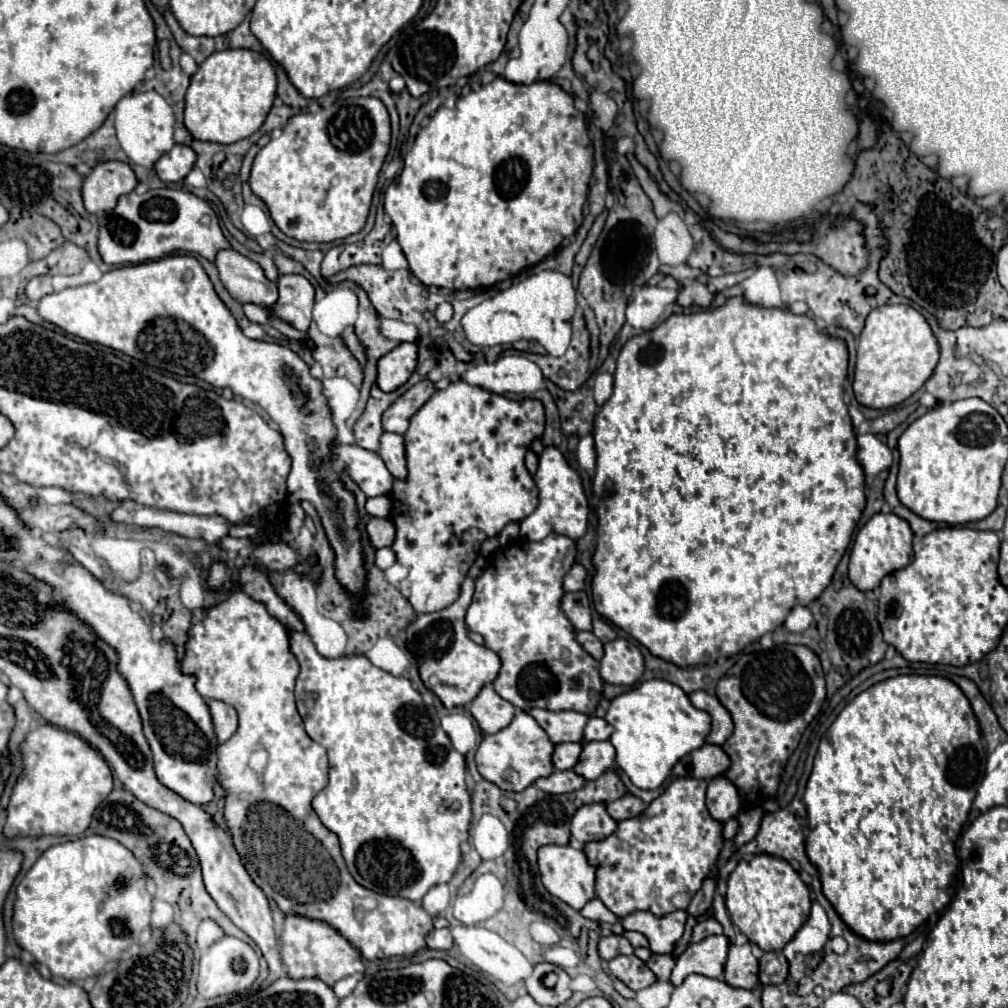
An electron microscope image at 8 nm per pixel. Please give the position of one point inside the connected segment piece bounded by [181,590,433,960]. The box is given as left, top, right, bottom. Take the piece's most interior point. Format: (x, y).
(239, 653)

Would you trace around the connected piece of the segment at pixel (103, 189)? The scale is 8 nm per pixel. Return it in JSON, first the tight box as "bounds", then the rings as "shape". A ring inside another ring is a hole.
{"bounds":[83,162,137,214],"shape":[[[97,162],[93,170],[83,176],[83,204],[89,214],[111,210],[121,194],[129,194],[137,184],[137,178],[125,162]]]}

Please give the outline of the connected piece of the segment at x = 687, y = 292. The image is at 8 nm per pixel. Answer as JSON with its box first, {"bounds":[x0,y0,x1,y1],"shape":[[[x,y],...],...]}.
{"bounds":[677,280,713,308],"shape":[[[693,280],[681,288],[677,304],[681,304],[683,308],[689,308],[689,306],[709,308],[713,304],[713,294],[707,290],[705,284],[701,284],[699,280]]]}

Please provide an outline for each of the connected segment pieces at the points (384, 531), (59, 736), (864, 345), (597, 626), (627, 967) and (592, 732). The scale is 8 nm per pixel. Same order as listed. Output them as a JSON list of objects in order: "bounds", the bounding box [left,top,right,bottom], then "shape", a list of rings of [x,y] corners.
[{"bounds":[365,518,395,548],"shape":[[[371,518],[365,526],[367,530],[367,538],[369,544],[373,548],[381,548],[381,546],[391,546],[393,538],[395,538],[395,526],[391,520],[387,518]]]},{"bounds":[5,724,113,836],"shape":[[[43,724],[37,730],[29,732],[19,746],[23,754],[21,762],[21,774],[17,778],[17,784],[11,792],[9,806],[7,806],[7,822],[5,822],[5,836],[43,836],[43,834],[55,834],[55,836],[79,836],[87,830],[91,824],[91,814],[107,798],[107,794],[113,790],[113,776],[107,766],[107,762],[99,756],[99,752],[81,740],[73,732],[65,732],[61,728],[55,728],[51,724]]]},{"bounds":[853,304,939,408],"shape":[[[905,304],[879,306],[871,310],[859,336],[853,374],[855,398],[865,408],[893,408],[925,384],[925,380],[933,374],[937,360],[939,346],[923,314]]]},{"bounds":[591,618,617,642],"shape":[[[595,618],[593,620],[593,630],[591,630],[601,642],[611,642],[611,640],[615,640],[617,638],[617,634],[615,634],[615,630],[605,622],[605,620],[601,620],[601,618]]]},{"bounds":[609,954,655,990],"shape":[[[635,954],[633,956],[617,956],[609,962],[611,976],[621,980],[631,990],[643,990],[651,984],[655,984],[655,974],[647,968],[645,962],[641,962]]]},{"bounds":[581,716,611,746],"shape":[[[591,716],[585,726],[583,738],[581,738],[581,746],[585,746],[587,742],[593,742],[593,740],[609,740],[609,736],[611,736],[611,726],[603,718]]]}]

